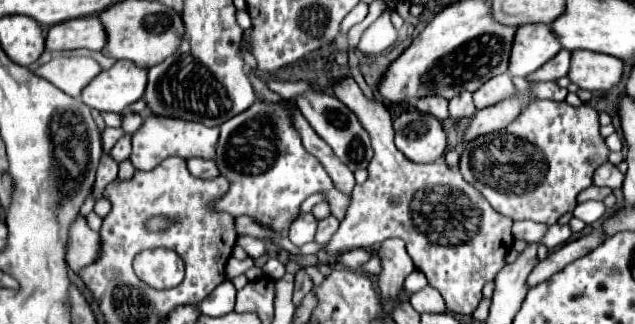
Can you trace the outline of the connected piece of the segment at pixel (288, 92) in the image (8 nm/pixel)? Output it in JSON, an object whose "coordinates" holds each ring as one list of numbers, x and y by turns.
{"coordinates":[[306,80,298,82,267,82,267,88,269,88,271,92,275,92,275,94,279,94,279,96,285,98,285,100,303,94,310,87,311,83]]}

